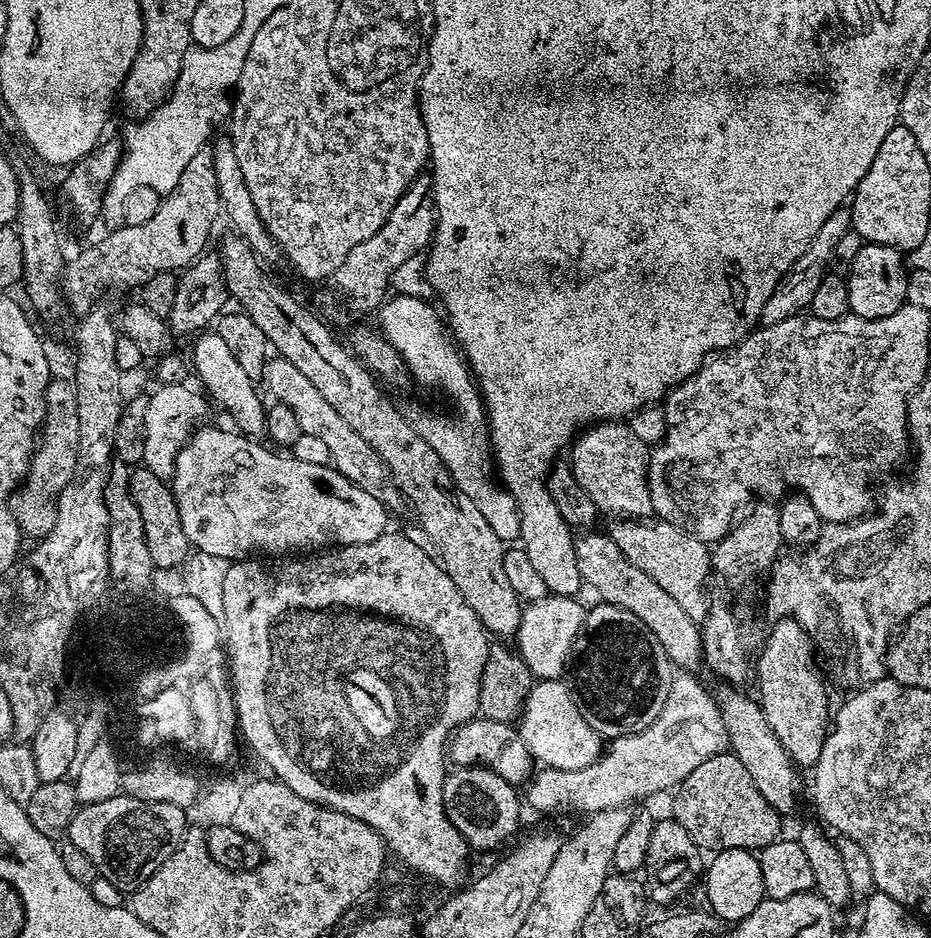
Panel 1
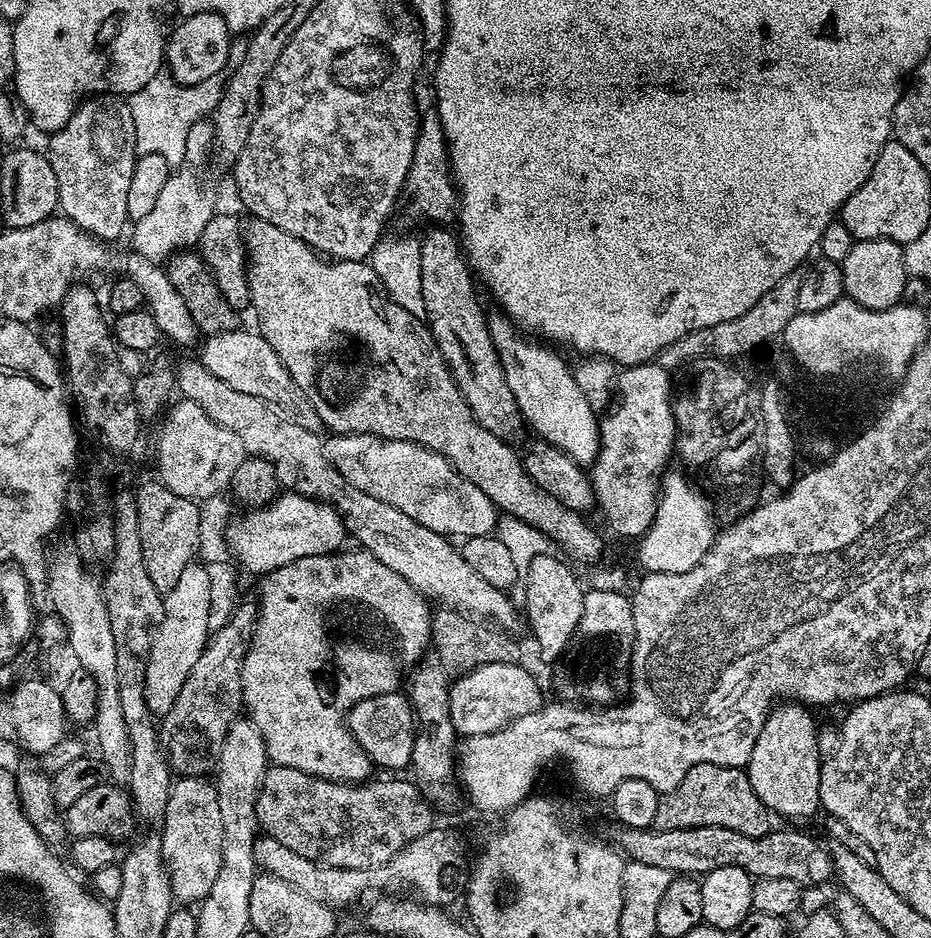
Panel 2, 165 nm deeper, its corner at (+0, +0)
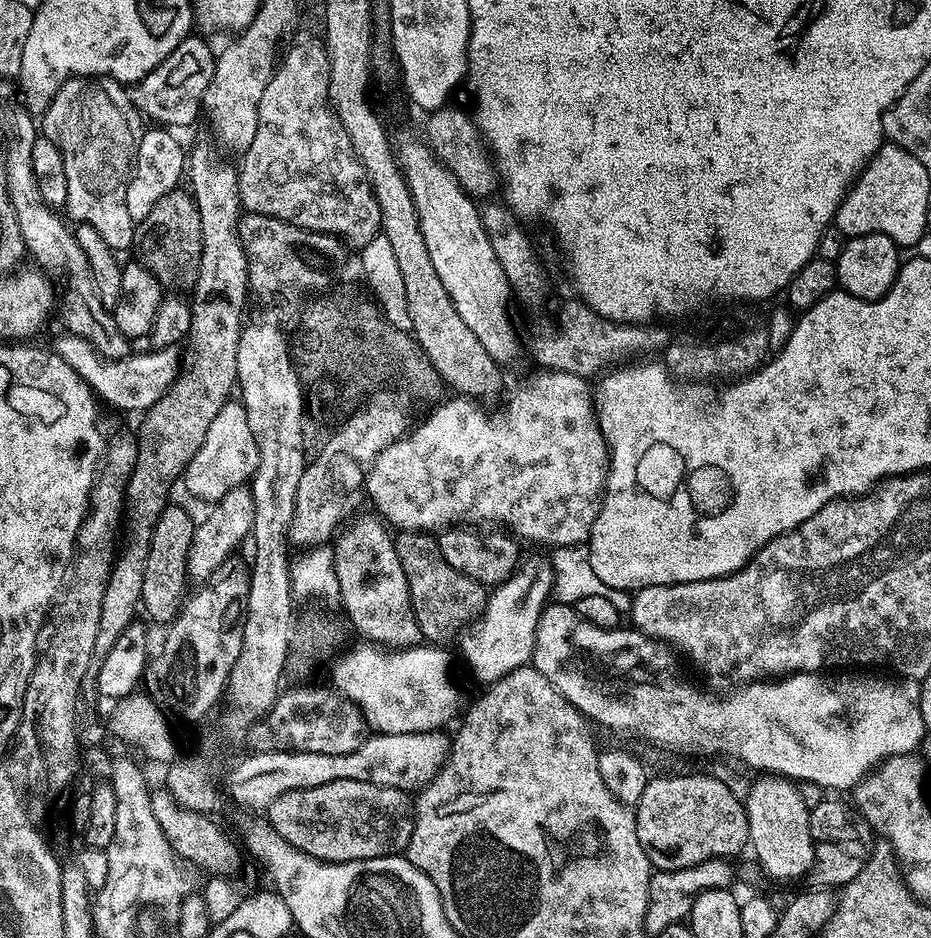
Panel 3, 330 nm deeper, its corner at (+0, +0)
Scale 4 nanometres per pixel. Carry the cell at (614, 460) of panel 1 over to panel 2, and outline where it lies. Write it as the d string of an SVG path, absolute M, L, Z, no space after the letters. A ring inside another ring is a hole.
M496 310L487 319L494 350L498 350L500 355L500 365L506 374L510 392L514 394L514 402L518 402L520 407L523 423L527 427L529 424L543 443L553 444L578 465L590 466L600 450L600 420L572 376L569 362L567 364L558 353L551 352L556 350L547 343L526 338L503 311Z

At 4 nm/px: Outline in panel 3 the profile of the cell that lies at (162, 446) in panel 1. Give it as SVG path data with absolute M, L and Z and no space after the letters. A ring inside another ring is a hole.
M229 398L226 406L218 410L214 422L210 422L210 430L206 430L206 438L202 438L202 446L198 446L198 454L184 467L182 485L192 496L200 500L215 502L221 500L230 490L239 484L248 484L259 464L260 441L256 439L254 430L248 421L248 411L239 399Z

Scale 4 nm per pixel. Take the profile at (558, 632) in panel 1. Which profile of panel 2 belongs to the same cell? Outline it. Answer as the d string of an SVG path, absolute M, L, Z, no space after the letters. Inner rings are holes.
M192 358L192 360L182 361L181 364L177 363L174 371L176 392L183 399L194 402L194 406L200 406L209 418L218 422L218 426L226 426L226 430L232 431L242 442L247 455L261 456L269 460L274 468L276 483L281 489L297 492L300 496L308 496L311 500L322 500L335 506L344 521L347 535L351 539L353 536L360 543L357 545L363 551L372 552L374 558L378 558L380 562L390 566L398 574L402 574L402 578L406 578L408 584L414 585L419 592L423 592L425 597L433 601L441 600L439 602L441 605L454 608L473 618L487 618L497 628L515 629L516 608L508 597L511 595L505 589L490 586L490 582L483 580L478 575L478 570L471 568L466 563L466 558L462 558L459 547L449 537L422 526L422 522L414 522L410 514L402 514L402 510L386 502L378 502L378 498L370 498L370 494L362 494L362 490L354 490L354 486L350 486L350 482L346 482L330 466L324 453L324 440L317 433L302 430L302 426L298 426L293 420L277 412L271 404L262 402L262 398L254 398L254 394L242 394L242 390L234 390L234 386L222 382L222 378L214 378L214 374L210 374L210 370L206 370L204 364L197 359Z

